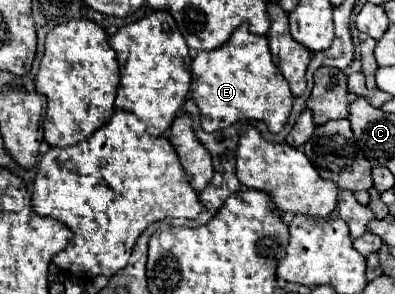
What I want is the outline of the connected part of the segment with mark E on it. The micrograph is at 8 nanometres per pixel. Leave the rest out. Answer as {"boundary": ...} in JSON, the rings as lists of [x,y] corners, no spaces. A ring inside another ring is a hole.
{"boundary":[[[247,23],[237,27],[225,45],[193,55],[191,95],[201,109],[201,125],[205,131],[219,131],[243,119],[257,119],[265,121],[269,131],[279,133],[295,101],[287,81],[273,63],[267,37],[251,33]]]}

